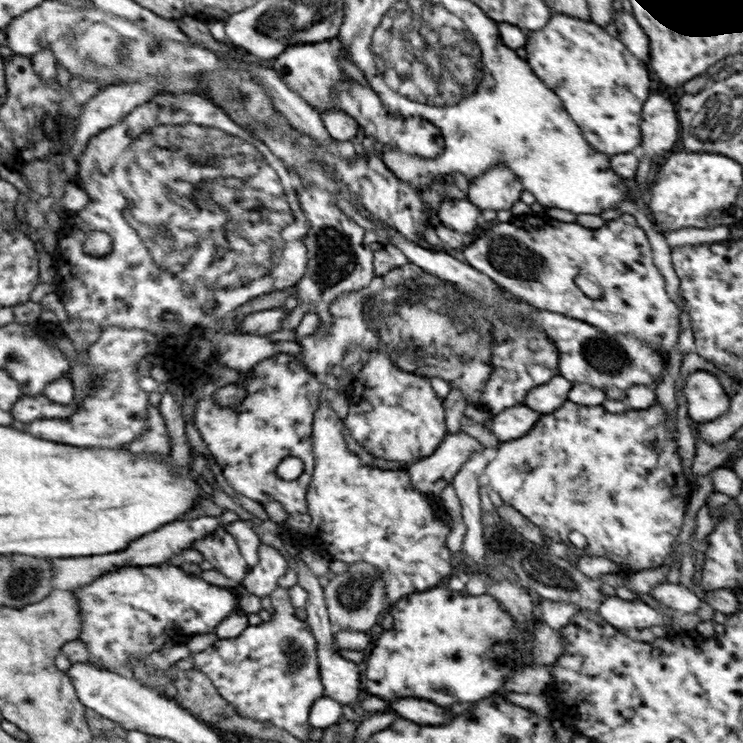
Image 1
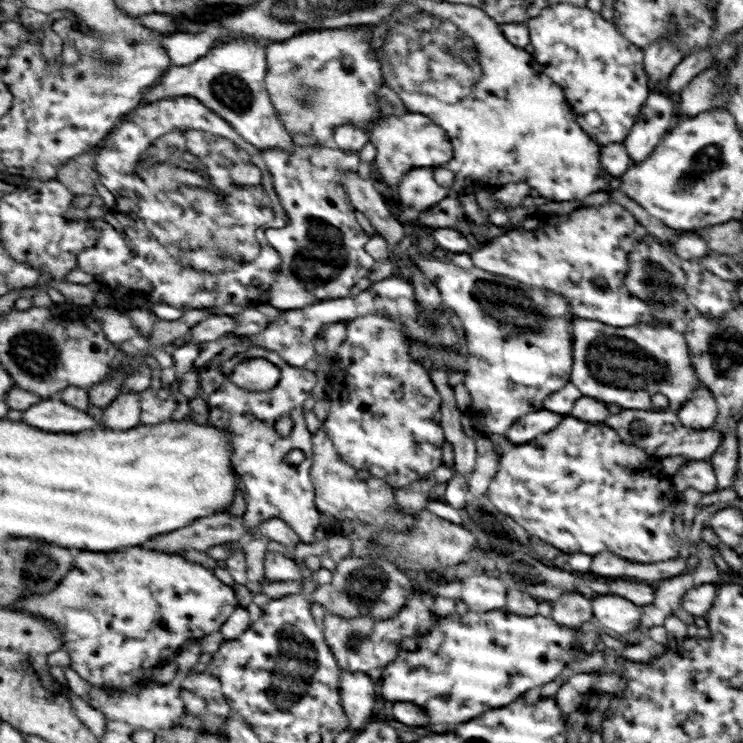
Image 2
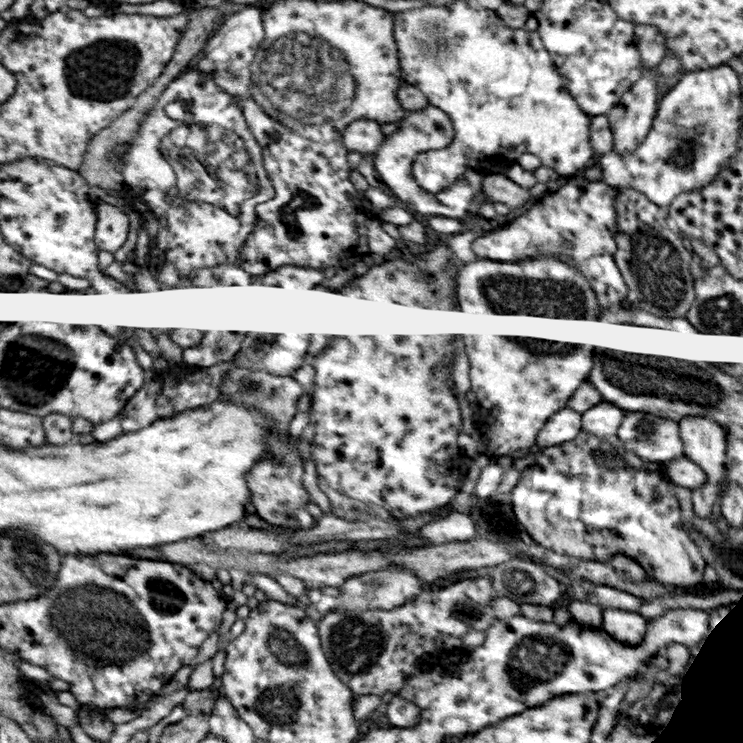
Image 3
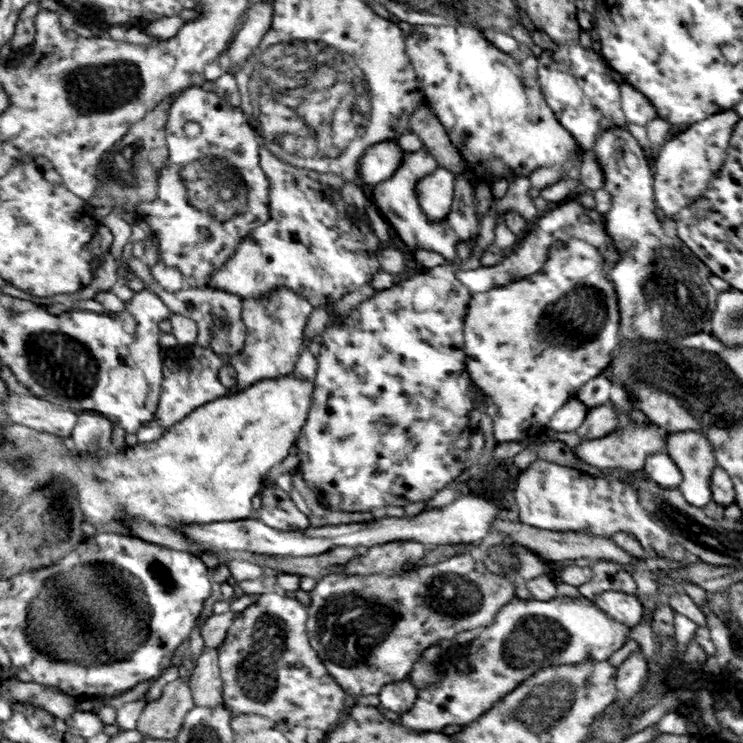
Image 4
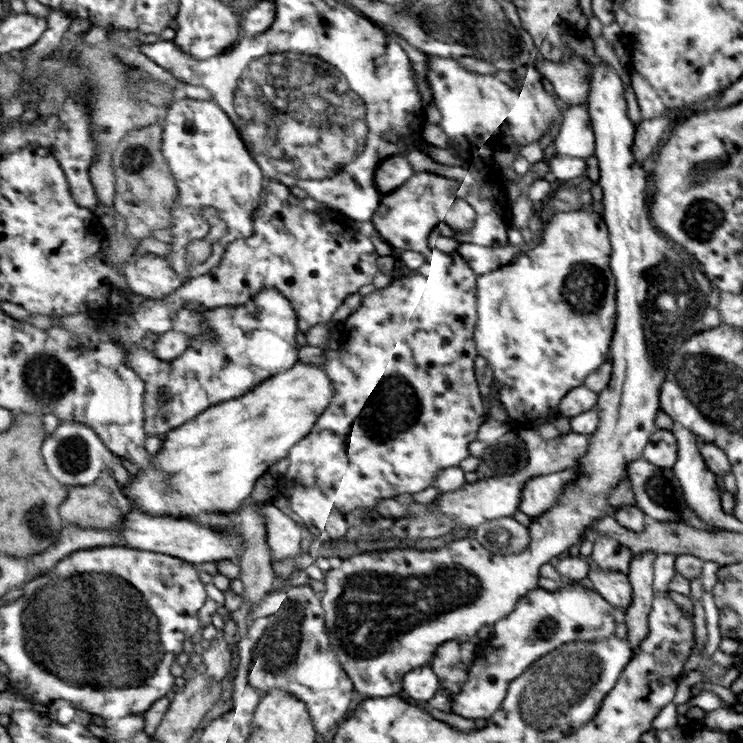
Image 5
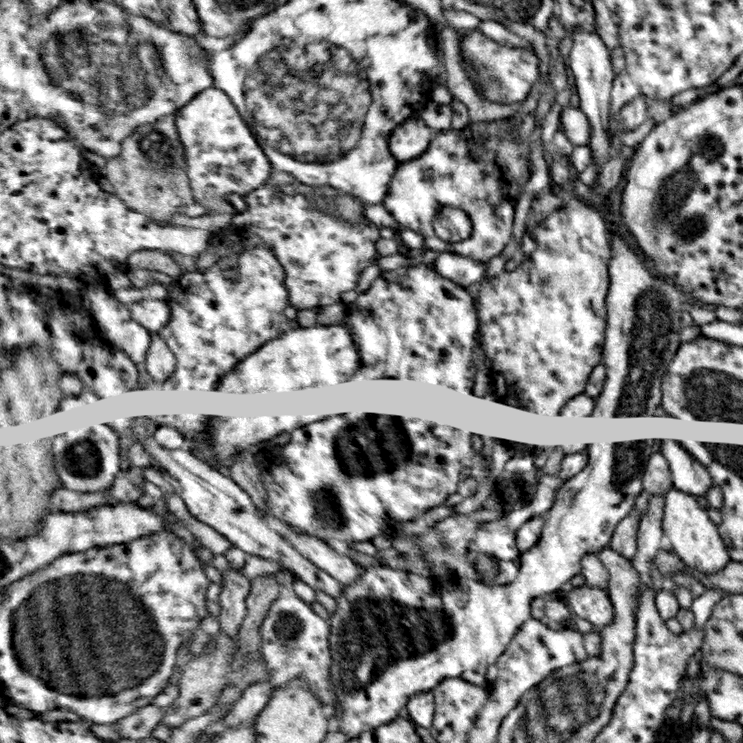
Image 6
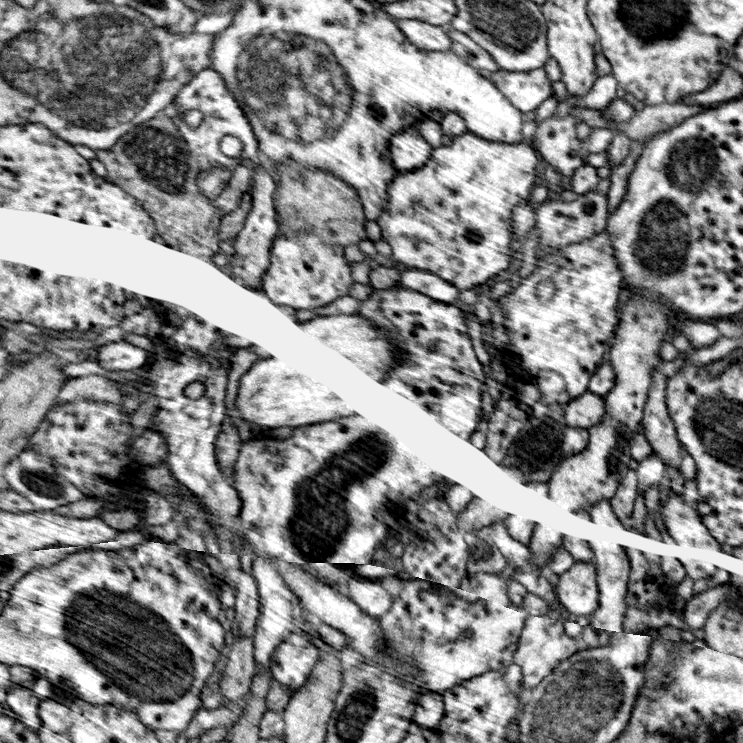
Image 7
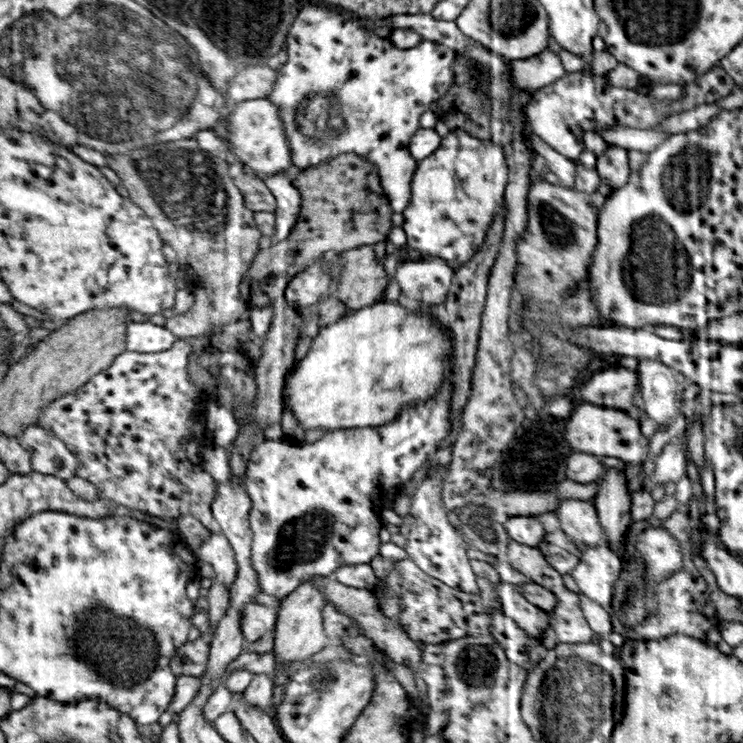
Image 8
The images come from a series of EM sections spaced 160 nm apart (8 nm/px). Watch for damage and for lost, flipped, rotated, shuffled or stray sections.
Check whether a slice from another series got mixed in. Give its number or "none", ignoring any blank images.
none

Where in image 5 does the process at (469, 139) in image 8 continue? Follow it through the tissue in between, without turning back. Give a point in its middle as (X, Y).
(405, 218)

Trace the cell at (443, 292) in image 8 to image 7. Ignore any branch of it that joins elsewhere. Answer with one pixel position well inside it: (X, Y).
(430, 285)

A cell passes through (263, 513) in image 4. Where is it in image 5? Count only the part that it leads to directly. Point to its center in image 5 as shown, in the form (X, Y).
(286, 539)

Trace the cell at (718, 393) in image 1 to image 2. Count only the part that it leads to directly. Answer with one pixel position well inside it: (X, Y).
(699, 413)

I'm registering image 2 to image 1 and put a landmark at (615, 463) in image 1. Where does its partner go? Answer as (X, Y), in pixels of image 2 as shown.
(609, 467)

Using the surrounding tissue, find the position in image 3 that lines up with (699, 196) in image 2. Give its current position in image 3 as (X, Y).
(695, 166)

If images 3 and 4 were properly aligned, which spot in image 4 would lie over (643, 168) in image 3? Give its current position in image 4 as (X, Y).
(650, 194)

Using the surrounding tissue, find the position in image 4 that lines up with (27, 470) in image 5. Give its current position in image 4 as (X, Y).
(53, 459)

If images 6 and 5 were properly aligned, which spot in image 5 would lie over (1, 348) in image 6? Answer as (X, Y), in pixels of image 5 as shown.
(7, 387)

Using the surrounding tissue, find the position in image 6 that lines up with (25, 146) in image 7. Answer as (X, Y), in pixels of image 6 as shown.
(33, 142)

